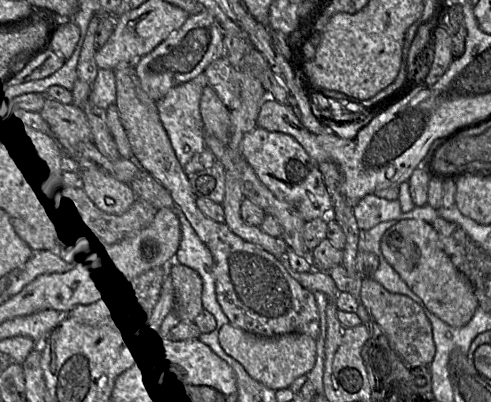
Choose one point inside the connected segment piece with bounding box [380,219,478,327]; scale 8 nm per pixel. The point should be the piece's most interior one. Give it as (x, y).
(411, 246)

